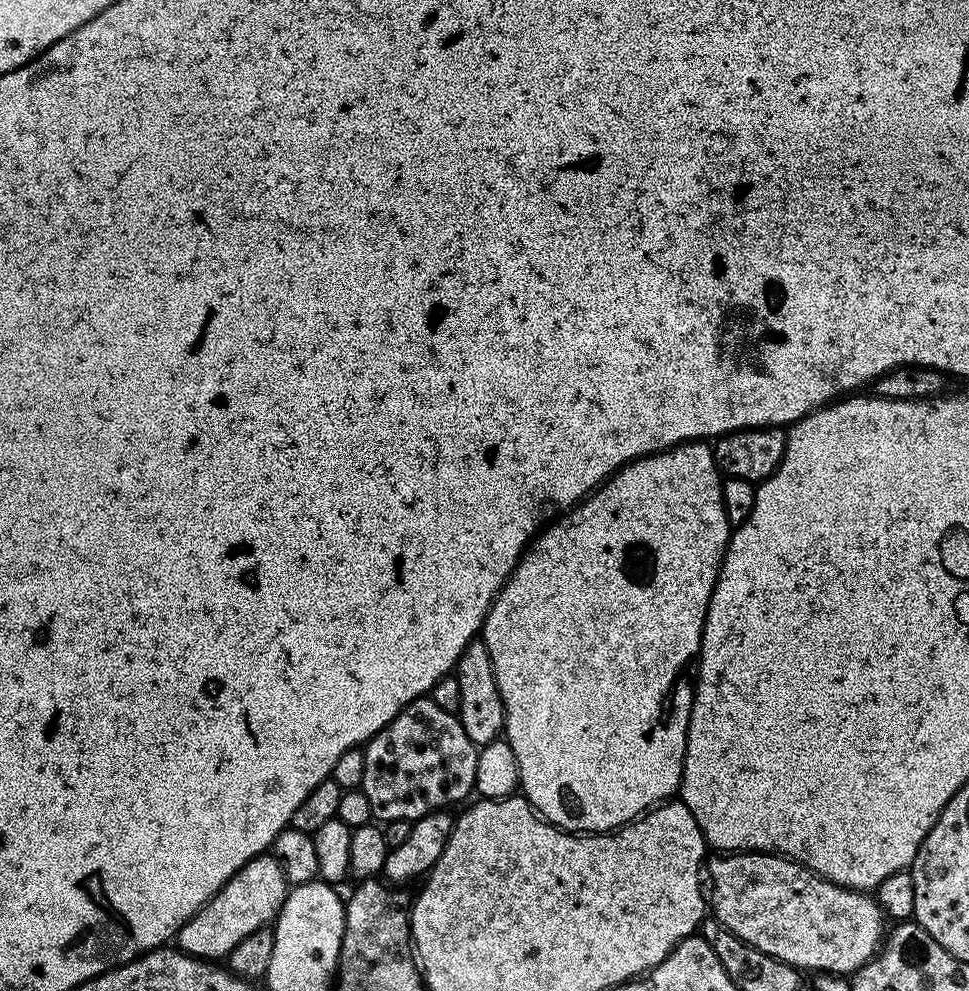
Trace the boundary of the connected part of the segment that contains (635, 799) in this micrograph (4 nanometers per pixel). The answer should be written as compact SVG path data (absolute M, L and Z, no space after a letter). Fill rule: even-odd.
M704 442L677 444L663 452L641 456L619 468L595 492L567 509L559 518L553 519L528 545L516 563L516 569L492 601L484 618L482 639L494 666L498 690L502 694L504 732L508 745L514 750L514 758L518 758L522 795L549 824L577 834L615 832L679 793L684 778L684 755L692 701L687 695L672 696L672 691L684 667L699 657L704 619L716 579L720 577L729 535L722 473L716 467L713 449Z

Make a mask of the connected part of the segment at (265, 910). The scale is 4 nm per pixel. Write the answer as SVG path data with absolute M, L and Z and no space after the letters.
M271 854L255 856L181 926L174 937L175 943L188 956L199 956L212 962L223 961L234 946L238 946L238 942L250 938L250 934L259 928L269 927L275 921L284 899L288 897L289 887L288 880L282 874L282 866L278 866Z

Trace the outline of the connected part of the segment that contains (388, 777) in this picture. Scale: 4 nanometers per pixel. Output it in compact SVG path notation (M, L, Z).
M432 698L407 704L381 732L363 745L364 777L359 787L366 794L377 821L420 820L445 807L444 796L452 804L467 801L476 787L478 748L466 738L459 719Z

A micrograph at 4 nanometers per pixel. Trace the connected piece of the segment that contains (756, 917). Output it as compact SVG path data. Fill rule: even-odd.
M736 850L733 851L731 854L724 854L721 860L716 860L712 864L712 892L710 888L710 908L714 911L715 919L719 920L720 927L728 929L728 931L732 932L739 940L744 940L748 945L752 948L757 948L759 952L764 952L768 956L773 956L775 960L781 960L782 962L786 962L790 966L794 966L795 968L801 970L807 970L809 968L812 972L818 972L814 974L854 974L855 972L860 969L861 966L868 963L869 960L872 959L873 956L876 955L877 952L880 951L882 947L882 941L885 939L886 936L886 928L884 932L884 920L886 921L886 913L883 908L880 907L879 903L871 895L865 894L863 891L860 890L853 890L851 888L844 888L841 884L834 884L830 880L825 880L824 877L819 876L818 873L813 872L811 868L805 868L803 864L791 859L785 858L783 855L780 854L769 854L767 852L757 852L755 850Z

